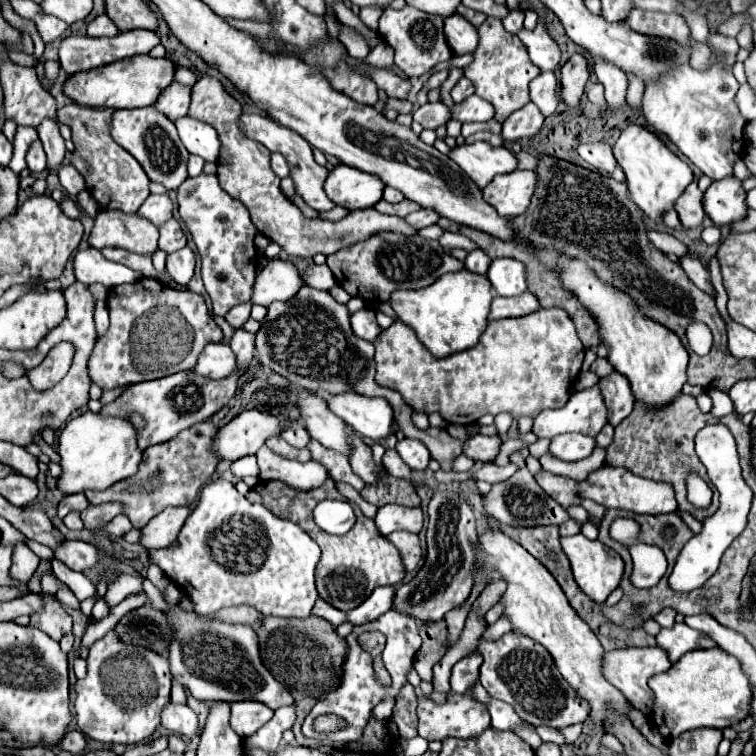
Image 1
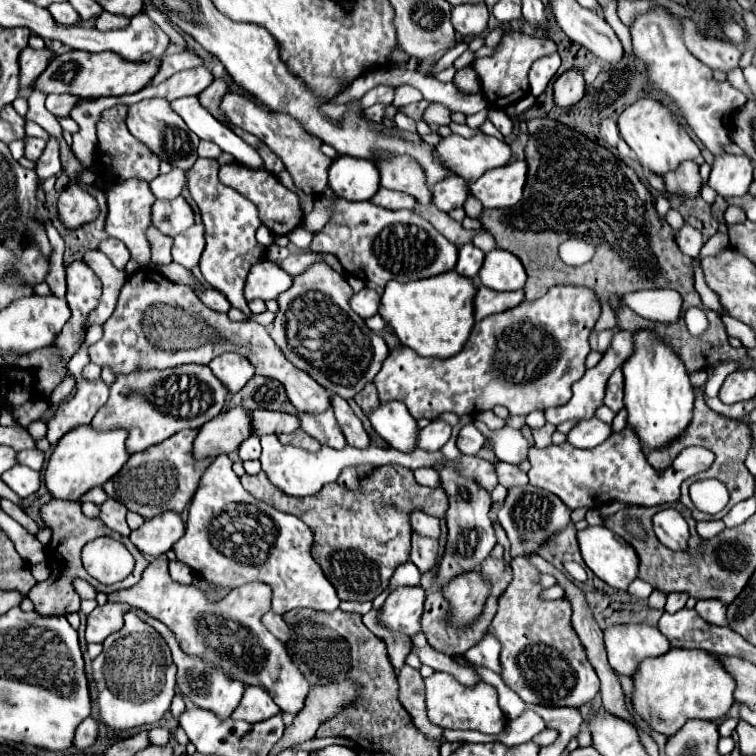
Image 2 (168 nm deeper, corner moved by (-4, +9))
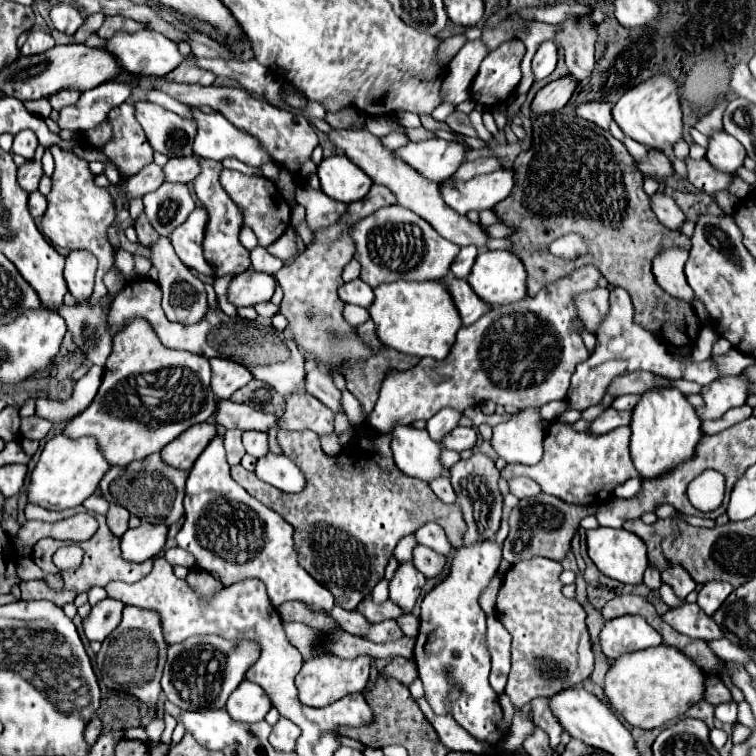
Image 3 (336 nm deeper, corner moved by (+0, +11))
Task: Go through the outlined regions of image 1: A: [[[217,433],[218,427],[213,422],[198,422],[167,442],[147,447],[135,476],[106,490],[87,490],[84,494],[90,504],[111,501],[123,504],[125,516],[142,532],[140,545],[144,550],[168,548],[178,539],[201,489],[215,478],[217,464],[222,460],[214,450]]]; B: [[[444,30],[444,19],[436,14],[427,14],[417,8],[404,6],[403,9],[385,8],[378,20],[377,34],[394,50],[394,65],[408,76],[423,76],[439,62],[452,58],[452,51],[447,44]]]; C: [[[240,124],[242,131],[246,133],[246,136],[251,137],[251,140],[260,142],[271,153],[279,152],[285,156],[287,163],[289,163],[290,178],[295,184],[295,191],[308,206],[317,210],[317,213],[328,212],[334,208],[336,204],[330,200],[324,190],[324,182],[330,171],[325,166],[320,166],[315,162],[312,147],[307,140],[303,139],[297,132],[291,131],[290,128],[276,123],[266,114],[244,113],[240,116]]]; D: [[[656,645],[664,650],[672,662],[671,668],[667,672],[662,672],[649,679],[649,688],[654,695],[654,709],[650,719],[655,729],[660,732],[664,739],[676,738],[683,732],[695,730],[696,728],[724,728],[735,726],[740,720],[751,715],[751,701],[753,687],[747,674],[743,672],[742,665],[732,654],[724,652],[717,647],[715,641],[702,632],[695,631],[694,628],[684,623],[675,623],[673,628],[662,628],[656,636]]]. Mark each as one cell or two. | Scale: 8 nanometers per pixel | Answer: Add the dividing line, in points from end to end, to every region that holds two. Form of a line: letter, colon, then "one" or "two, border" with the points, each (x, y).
A: two, border (192, 506), (185, 504), (166, 506), (140, 529)
B: one
C: one
D: two, border (715, 646), (687, 651), (672, 664)

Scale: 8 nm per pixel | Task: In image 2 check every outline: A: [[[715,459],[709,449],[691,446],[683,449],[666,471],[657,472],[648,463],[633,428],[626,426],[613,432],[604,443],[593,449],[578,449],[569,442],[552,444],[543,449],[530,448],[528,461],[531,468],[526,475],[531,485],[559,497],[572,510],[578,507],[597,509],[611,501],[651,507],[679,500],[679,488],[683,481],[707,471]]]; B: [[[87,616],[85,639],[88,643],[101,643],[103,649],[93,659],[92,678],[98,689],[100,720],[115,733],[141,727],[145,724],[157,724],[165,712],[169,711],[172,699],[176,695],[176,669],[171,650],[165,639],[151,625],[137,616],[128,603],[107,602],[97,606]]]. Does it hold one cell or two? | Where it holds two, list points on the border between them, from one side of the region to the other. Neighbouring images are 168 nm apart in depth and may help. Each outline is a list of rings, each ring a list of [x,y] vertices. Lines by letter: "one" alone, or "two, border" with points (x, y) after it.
A: one
B: two, border (132, 609), (123, 616), (122, 625), (102, 644)

